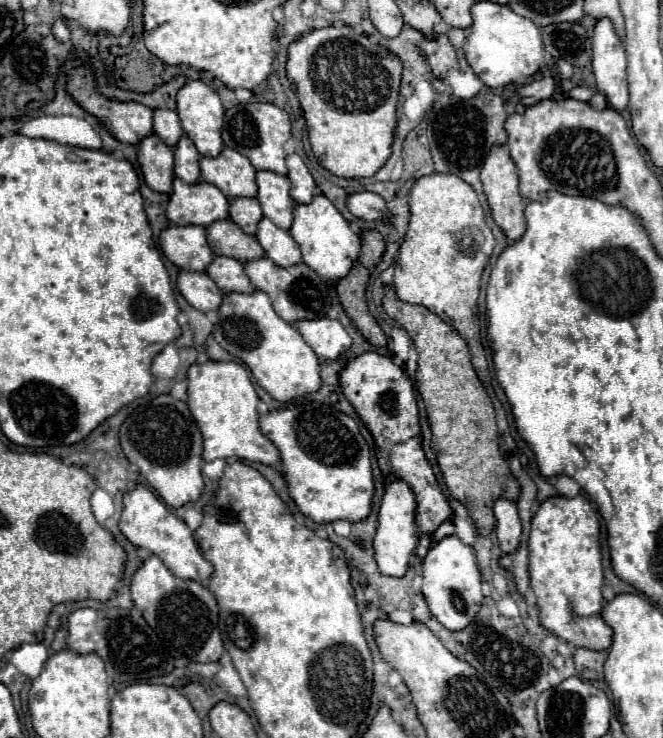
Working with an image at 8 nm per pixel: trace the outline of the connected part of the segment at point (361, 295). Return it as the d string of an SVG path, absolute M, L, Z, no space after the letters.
M354 262L352 270L344 278L338 280L336 294L340 298L344 312L354 322L354 326L362 332L362 336L374 346L386 346L388 340L366 306L368 276L370 276L370 272L360 262Z

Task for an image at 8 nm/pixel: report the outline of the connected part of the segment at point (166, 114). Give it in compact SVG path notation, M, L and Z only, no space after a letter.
M156 108L154 110L154 134L166 142L166 146L174 148L178 138L184 134L176 110L166 110L166 108Z

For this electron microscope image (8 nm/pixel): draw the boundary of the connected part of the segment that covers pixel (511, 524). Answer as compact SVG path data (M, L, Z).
M498 498L494 502L494 516L496 516L496 534L502 552L514 550L514 546L518 546L518 538L522 532L516 504L506 498Z

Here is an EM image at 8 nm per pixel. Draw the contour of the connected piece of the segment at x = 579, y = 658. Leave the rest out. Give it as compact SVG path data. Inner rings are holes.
M590 648L574 650L576 670L588 680L602 680L604 660L606 660L606 650L590 650Z

